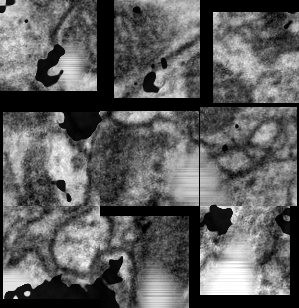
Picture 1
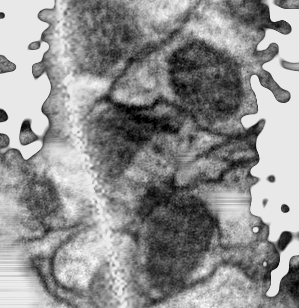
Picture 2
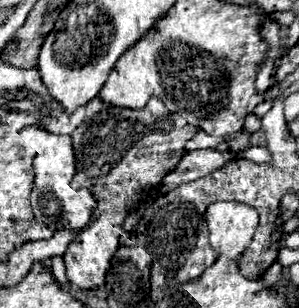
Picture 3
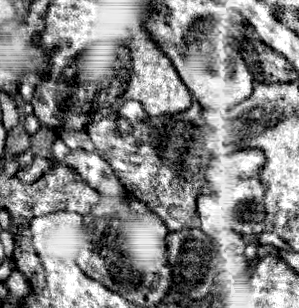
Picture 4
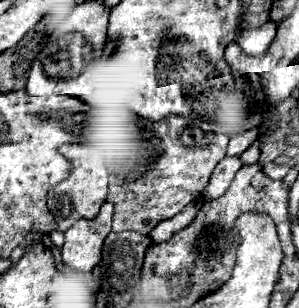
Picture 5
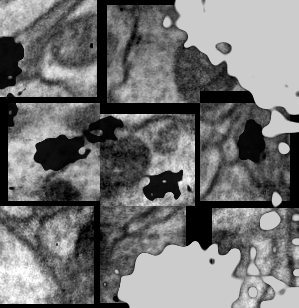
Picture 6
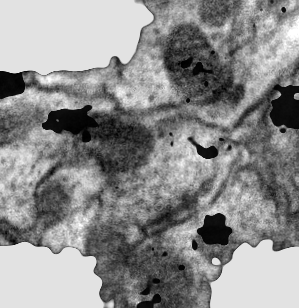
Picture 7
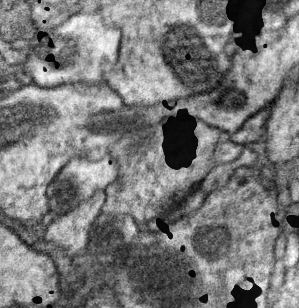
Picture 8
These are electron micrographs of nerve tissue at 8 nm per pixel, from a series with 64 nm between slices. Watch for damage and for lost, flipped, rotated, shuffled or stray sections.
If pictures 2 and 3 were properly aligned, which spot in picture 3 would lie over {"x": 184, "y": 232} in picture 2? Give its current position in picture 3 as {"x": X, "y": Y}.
{"x": 172, "y": 230}

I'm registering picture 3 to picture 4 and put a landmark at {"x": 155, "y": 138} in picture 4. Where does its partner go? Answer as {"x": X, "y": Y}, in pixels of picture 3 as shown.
{"x": 135, "y": 132}

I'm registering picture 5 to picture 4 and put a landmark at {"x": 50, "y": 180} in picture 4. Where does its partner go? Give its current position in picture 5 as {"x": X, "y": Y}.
{"x": 255, "y": 176}

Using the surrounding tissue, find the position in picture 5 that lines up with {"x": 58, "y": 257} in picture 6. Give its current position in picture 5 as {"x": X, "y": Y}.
{"x": 81, "y": 261}

